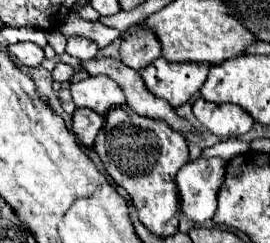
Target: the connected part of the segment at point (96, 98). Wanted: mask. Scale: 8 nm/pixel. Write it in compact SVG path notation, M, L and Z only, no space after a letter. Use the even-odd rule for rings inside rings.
M104 75L76 81L70 85L70 91L76 107L88 107L100 115L108 113L112 107L120 107L126 103L124 91Z

